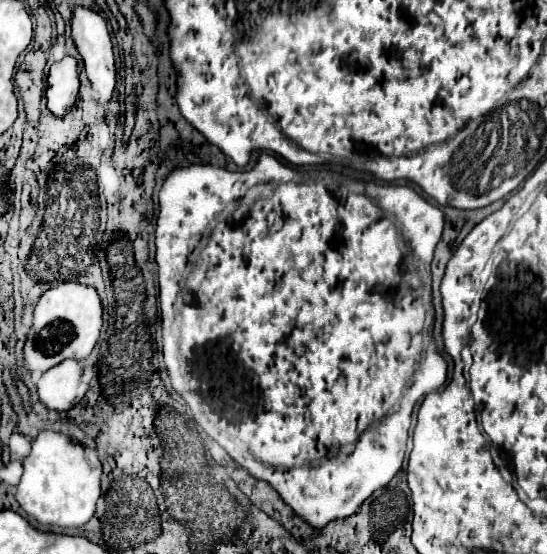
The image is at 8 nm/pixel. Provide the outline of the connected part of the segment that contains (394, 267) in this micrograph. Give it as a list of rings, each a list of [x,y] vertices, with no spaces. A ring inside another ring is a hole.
[[[262,155],[262,157],[260,157],[260,161],[258,161],[258,165],[256,165],[256,167],[254,167],[254,169],[252,169],[252,171],[248,171],[248,172],[240,172],[240,171],[239,171],[239,172],[232,172],[232,171],[228,171],[228,170],[227,170],[227,169],[224,169],[224,167],[212,167],[212,165],[190,165],[190,167],[188,167],[188,169],[174,169],[174,171],[172,171],[172,173],[170,173],[170,175],[168,175],[168,179],[166,179],[166,181],[164,181],[164,185],[162,185],[162,189],[160,189],[160,215],[158,215],[158,227],[156,227],[156,263],[158,263],[158,283],[160,283],[160,305],[162,305],[162,325],[164,325],[164,361],[166,361],[166,367],[168,367],[168,375],[170,375],[170,379],[172,379],[172,387],[174,387],[174,389],[176,389],[176,391],[178,391],[178,393],[180,393],[180,395],[182,395],[182,397],[184,397],[184,399],[186,399],[186,403],[188,403],[188,405],[190,405],[190,409],[192,409],[192,413],[194,413],[194,419],[196,419],[196,423],[198,423],[198,425],[200,425],[200,427],[202,427],[202,429],[204,429],[204,431],[206,431],[206,433],[208,433],[208,435],[210,435],[210,437],[212,437],[212,439],[214,439],[214,441],[218,441],[218,443],[220,443],[220,445],[222,445],[222,447],[224,447],[224,449],[226,449],[226,451],[228,451],[228,453],[230,453],[230,457],[232,457],[232,459],[234,459],[234,461],[236,461],[236,463],[238,463],[238,465],[242,465],[242,467],[244,467],[244,469],[248,469],[248,471],[250,471],[250,473],[252,473],[252,475],[254,475],[254,477],[258,477],[258,479],[264,479],[264,481],[268,481],[268,483],[270,483],[270,485],[272,485],[272,487],[274,487],[274,489],[276,489],[276,491],[278,491],[278,493],[280,493],[280,497],[282,497],[282,499],[284,499],[284,503],[288,503],[288,505],[290,505],[290,507],[292,507],[292,509],[294,509],[294,511],[296,511],[296,513],[298,513],[298,515],[300,515],[300,517],[302,517],[302,519],[304,519],[304,521],[306,521],[306,523],[308,523],[308,525],[312,525],[312,527],[324,527],[324,525],[328,525],[328,523],[330,523],[330,521],[334,521],[334,519],[342,519],[342,517],[348,517],[348,515],[352,515],[352,513],[356,513],[356,509],[358,509],[358,507],[360,507],[360,505],[362,505],[362,501],[364,501],[364,499],[368,499],[368,497],[370,497],[370,495],[372,495],[372,493],[374,493],[374,491],[376,491],[376,489],[380,489],[380,487],[384,487],[384,485],[386,485],[386,483],[388,483],[388,481],[390,481],[390,479],[392,479],[392,477],[394,477],[394,475],[396,475],[396,473],[398,473],[398,471],[400,471],[400,467],[402,467],[402,461],[404,461],[404,453],[406,453],[406,441],[408,441],[408,438],[409,438],[409,431],[410,431],[410,428],[411,428],[411,415],[412,415],[412,413],[413,413],[413,411],[414,411],[414,408],[415,408],[415,405],[416,405],[416,404],[417,404],[417,403],[418,403],[418,402],[419,402],[419,401],[421,401],[421,400],[422,400],[422,399],[423,399],[423,398],[422,398],[422,397],[425,397],[425,396],[426,396],[426,395],[428,395],[428,394],[429,394],[429,393],[432,393],[432,392],[434,392],[434,391],[437,391],[437,390],[438,390],[438,389],[439,389],[439,388],[440,388],[440,385],[442,385],[442,383],[445,383],[445,381],[446,381],[446,379],[447,379],[447,363],[444,363],[444,359],[442,359],[442,357],[440,357],[440,355],[436,355],[436,345],[435,345],[435,342],[434,342],[434,339],[433,339],[433,328],[434,328],[434,323],[435,323],[435,312],[434,312],[434,307],[433,307],[433,306],[432,306],[432,305],[433,305],[433,304],[432,304],[432,281],[431,281],[431,262],[432,262],[432,259],[433,259],[433,257],[434,257],[434,250],[435,250],[435,247],[436,247],[436,243],[438,243],[438,241],[440,241],[440,235],[442,235],[442,229],[444,229],[444,213],[442,213],[442,211],[440,211],[440,209],[438,209],[438,207],[432,207],[432,205],[430,205],[430,203],[428,203],[428,201],[424,201],[424,199],[422,199],[422,197],[420,197],[420,195],[416,195],[416,193],[414,193],[414,190],[413,190],[413,189],[412,189],[412,188],[411,188],[411,187],[404,187],[404,186],[398,186],[398,185],[395,185],[395,184],[388,184],[388,186],[386,186],[386,185],[381,185],[381,183],[380,183],[380,184],[379,184],[379,183],[376,183],[376,182],[375,182],[375,183],[370,183],[370,185],[368,185],[368,183],[366,183],[366,185],[364,185],[364,188],[363,188],[363,189],[364,189],[364,190],[363,190],[363,193],[360,193],[360,191],[358,191],[358,189],[357,189],[357,180],[356,180],[356,185],[355,185],[355,184],[354,184],[354,183],[352,183],[352,181],[351,181],[351,183],[348,183],[348,181],[342,181],[342,177],[340,177],[340,175],[338,175],[338,173],[336,173],[336,175],[334,175],[334,173],[324,173],[324,175],[314,175],[314,177],[310,177],[310,179],[302,179],[302,183],[300,183],[300,181],[284,181],[284,179],[286,179],[286,177],[284,177],[284,165],[280,165],[280,163],[278,163],[278,161],[276,161],[276,159],[274,159],[274,157],[270,157],[270,155]],[[266,183],[282,183],[282,185],[280,185],[280,187],[278,187],[278,191],[276,191],[276,193],[274,193],[274,197],[272,197],[272,199],[268,199],[268,201],[260,201],[260,203],[256,203],[256,205],[254,205],[254,207],[252,207],[252,211],[250,211],[250,215],[248,215],[248,217],[246,217],[246,219],[244,219],[244,221],[238,221],[238,223],[234,223],[234,225],[232,225],[232,227],[216,227],[216,229],[214,229],[214,231],[212,231],[212,229],[210,229],[210,225],[212,225],[212,223],[214,223],[214,219],[216,219],[216,217],[218,217],[218,215],[220,215],[220,213],[222,213],[222,211],[224,211],[224,207],[226,207],[226,205],[228,205],[228,203],[234,203],[234,201],[238,201],[238,199],[240,199],[240,197],[242,197],[242,195],[244,195],[244,193],[246,193],[246,191],[248,191],[248,189],[250,189],[250,187],[254,187],[254,185],[266,185]],[[382,209],[384,209],[384,215],[392,215],[392,217],[398,217],[398,227],[400,227],[400,230],[396,230],[396,229],[390,229],[390,233],[388,233],[388,229],[378,229],[378,227],[376,227],[376,225],[380,225],[380,223],[378,223],[378,221],[380,221],[380,219],[384,219],[384,215],[382,215]],[[412,373],[414,373],[414,383],[412,383],[412,385],[410,385],[410,389],[408,389],[408,393],[406,393],[406,395],[404,395],[404,389],[406,389],[406,385],[408,385],[408,381],[410,381],[410,379],[412,379]],[[340,445],[352,445],[352,451],[350,451],[350,453],[336,453],[336,447],[340,447]]]

